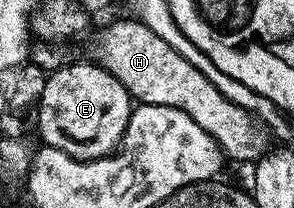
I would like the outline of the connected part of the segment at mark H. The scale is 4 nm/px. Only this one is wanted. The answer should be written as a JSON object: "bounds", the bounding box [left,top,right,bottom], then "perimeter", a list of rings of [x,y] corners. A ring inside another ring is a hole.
{"bounds":[95,18,269,162],"perimeter":[[[138,18],[132,20],[116,20],[108,24],[100,32],[96,40],[95,63],[101,68],[114,74],[122,86],[132,95],[133,101],[142,104],[153,104],[154,106],[170,106],[190,114],[214,142],[218,142],[221,152],[229,161],[249,160],[255,162],[269,151],[268,132],[260,128],[260,124],[251,115],[249,109],[240,104],[235,104],[230,98],[226,98],[170,42],[162,42],[150,26],[146,26]]]}

